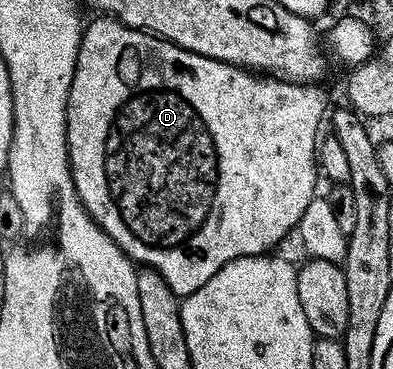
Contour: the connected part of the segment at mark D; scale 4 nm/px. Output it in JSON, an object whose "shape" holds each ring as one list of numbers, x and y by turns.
{"shape":[[99,16,96,19,96,22,86,23,73,72,73,84,67,97,67,159,71,161,71,179,89,217,122,248,132,262,156,270,167,281,173,293,184,299,197,292,205,280,217,276,225,264,238,258,274,251,271,249,290,230,292,233,298,227,302,213,317,194,315,133,322,122,324,125,323,109,327,106,327,98,321,87,313,86,317,84,290,81,282,76,264,76,259,72,250,74,247,71,250,69,242,65,218,62,194,54,154,34,148,34,146,30,134,30,117,18]]}

